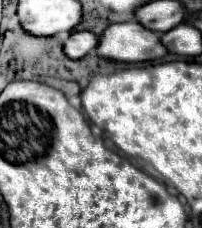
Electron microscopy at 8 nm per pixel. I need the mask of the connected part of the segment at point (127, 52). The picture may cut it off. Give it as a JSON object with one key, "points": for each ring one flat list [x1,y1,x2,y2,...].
{"points":[[140,22,112,24,100,36,96,52,102,58,118,62,158,60,168,54,166,46,160,42,160,36,160,32,154,32]]}

